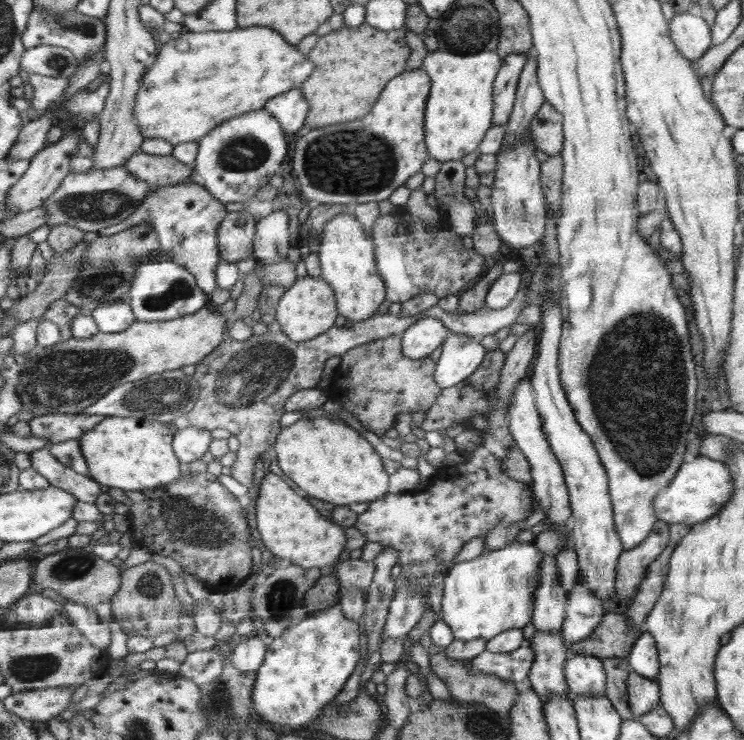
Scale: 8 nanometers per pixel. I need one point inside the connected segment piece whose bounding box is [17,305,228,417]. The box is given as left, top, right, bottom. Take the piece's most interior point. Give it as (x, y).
(66, 378)

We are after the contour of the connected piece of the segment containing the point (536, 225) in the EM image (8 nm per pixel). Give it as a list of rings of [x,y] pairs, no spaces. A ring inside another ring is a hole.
[[[516,142],[514,146],[510,146],[510,148],[506,148],[506,150],[499,150],[499,152],[496,153],[495,182],[489,187],[493,208],[493,225],[501,242],[505,242],[512,247],[528,248],[528,246],[536,244],[538,240],[542,240],[542,236],[544,236],[546,202],[544,202],[544,194],[542,194],[544,188],[541,184],[541,180],[538,180],[538,174],[540,174],[540,164],[538,164],[538,160],[534,158],[534,148],[532,148],[532,144]]]

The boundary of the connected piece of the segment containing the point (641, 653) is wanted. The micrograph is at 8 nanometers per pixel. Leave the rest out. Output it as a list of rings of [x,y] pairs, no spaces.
[[[644,630],[640,634],[627,659],[631,672],[636,672],[648,680],[657,680],[661,668],[660,650],[657,648],[654,637],[648,631]]]

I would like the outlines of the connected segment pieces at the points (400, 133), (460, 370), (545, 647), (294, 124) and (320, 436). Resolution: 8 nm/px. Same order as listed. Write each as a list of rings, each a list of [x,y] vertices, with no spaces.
[[[420,68],[405,70],[398,75],[398,80],[390,82],[390,88],[382,92],[382,100],[374,104],[374,112],[362,120],[350,124],[334,124],[330,128],[318,128],[300,138],[294,146],[292,156],[292,174],[296,179],[298,191],[312,207],[319,204],[341,204],[353,208],[366,201],[383,201],[404,182],[420,172],[426,162],[426,144],[424,144],[424,110],[430,94],[431,80],[428,73]]]
[[[451,333],[442,344],[442,355],[436,364],[436,382],[442,389],[457,387],[481,366],[487,351],[480,339]]]
[[[537,631],[528,644],[534,649],[534,664],[528,676],[533,691],[544,702],[553,695],[571,695],[565,677],[565,663],[571,653],[561,632]]]
[[[293,88],[293,90],[274,96],[264,109],[282,123],[282,128],[287,134],[292,134],[304,126],[308,102],[302,98],[302,92],[298,88]]]
[[[323,417],[300,419],[282,429],[274,450],[278,455],[275,460],[278,461],[282,472],[288,478],[292,478],[306,494],[314,496],[314,499],[348,506],[354,502],[372,502],[388,493],[388,474],[384,472],[384,464],[380,456],[356,430],[344,426],[342,422],[330,422],[330,419]]]

